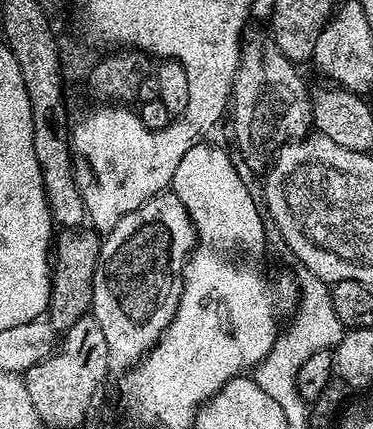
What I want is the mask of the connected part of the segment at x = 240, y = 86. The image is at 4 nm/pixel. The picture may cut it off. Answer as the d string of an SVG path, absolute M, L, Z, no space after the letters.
M267 36L249 38L241 46L239 67L231 89L229 118L235 121L235 142L239 145L241 162L243 157L242 165L263 172L280 146L308 137L313 126L311 94L299 75L300 67L283 55L274 40Z

